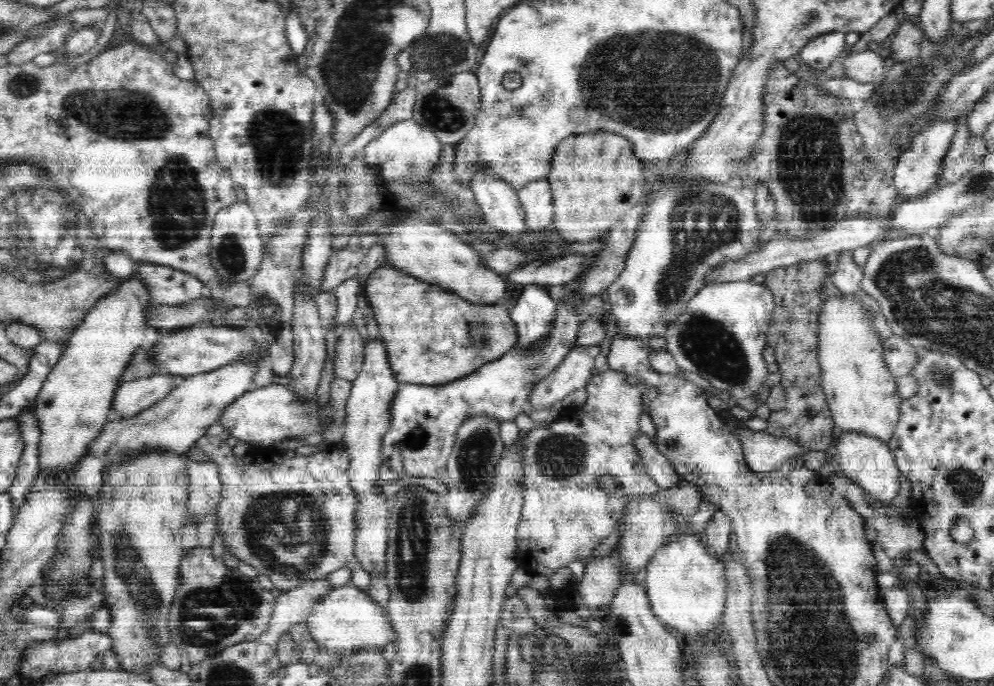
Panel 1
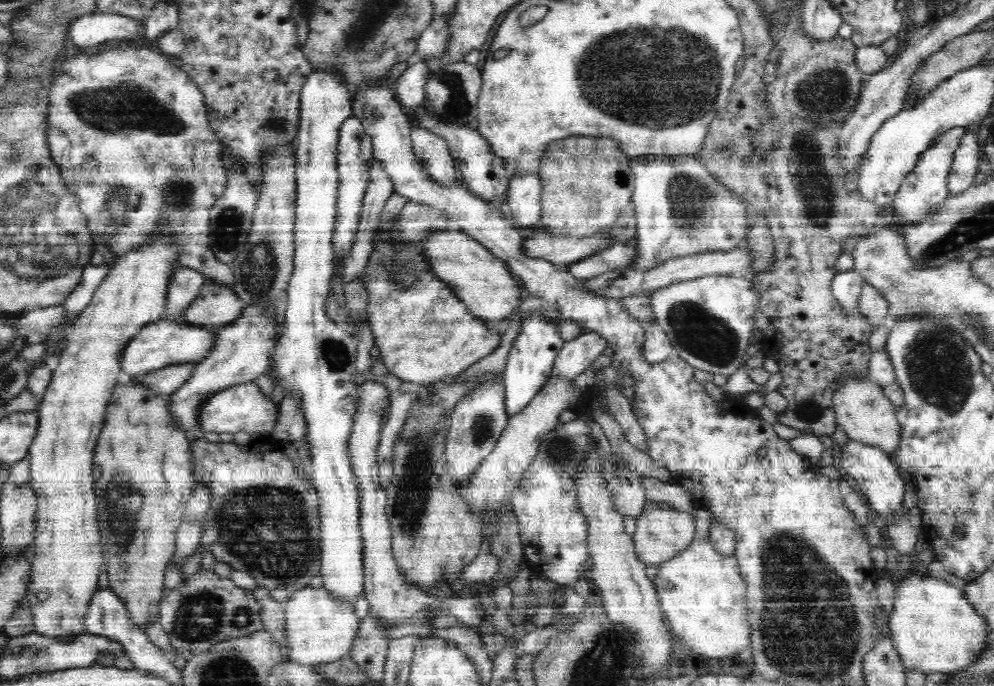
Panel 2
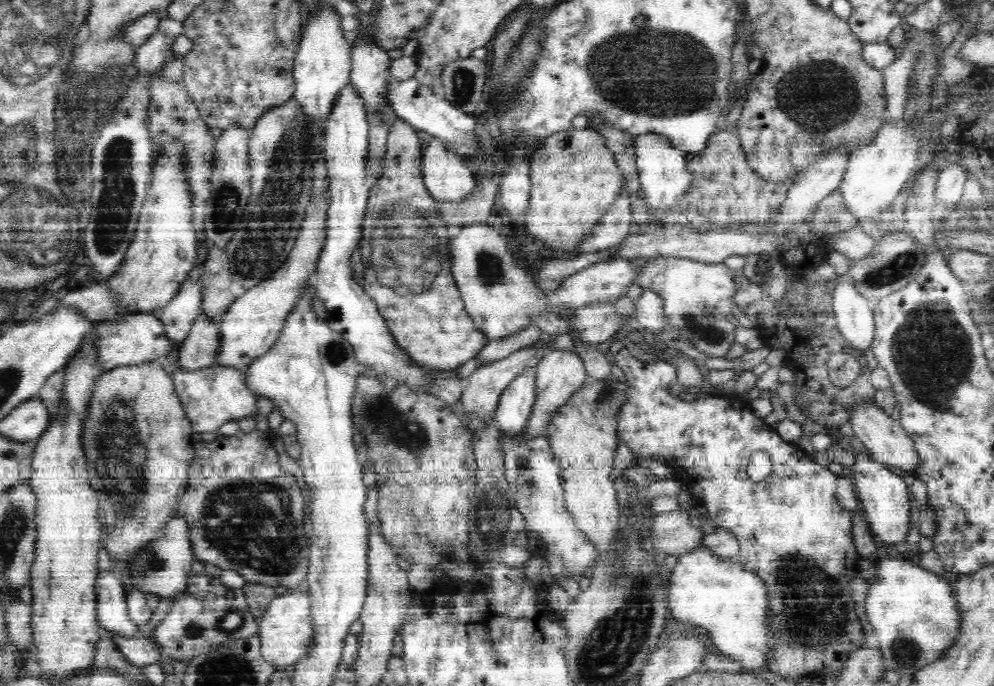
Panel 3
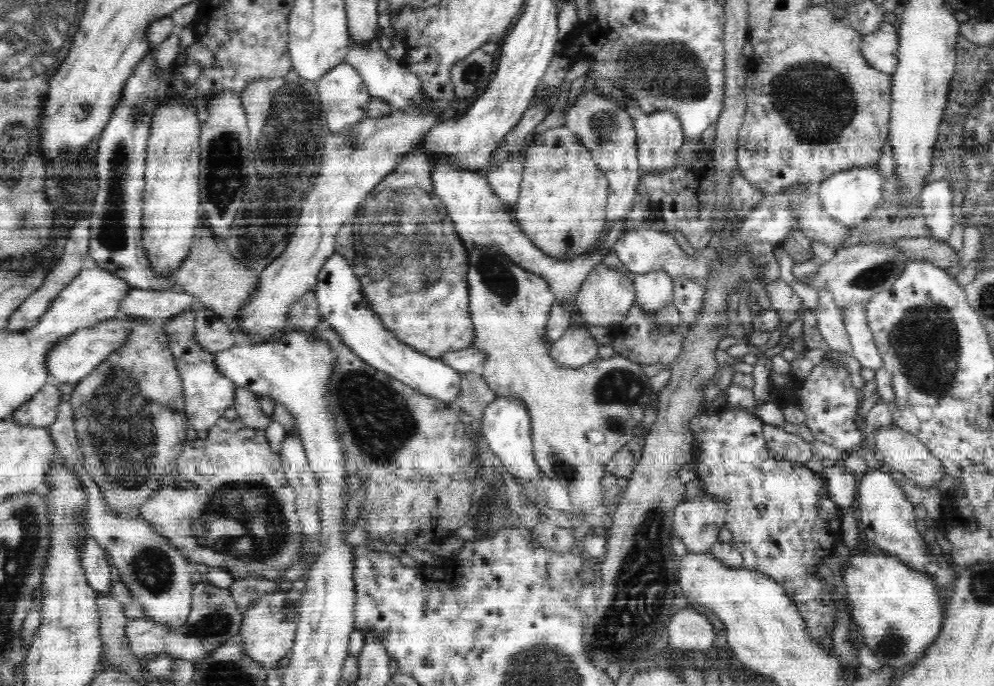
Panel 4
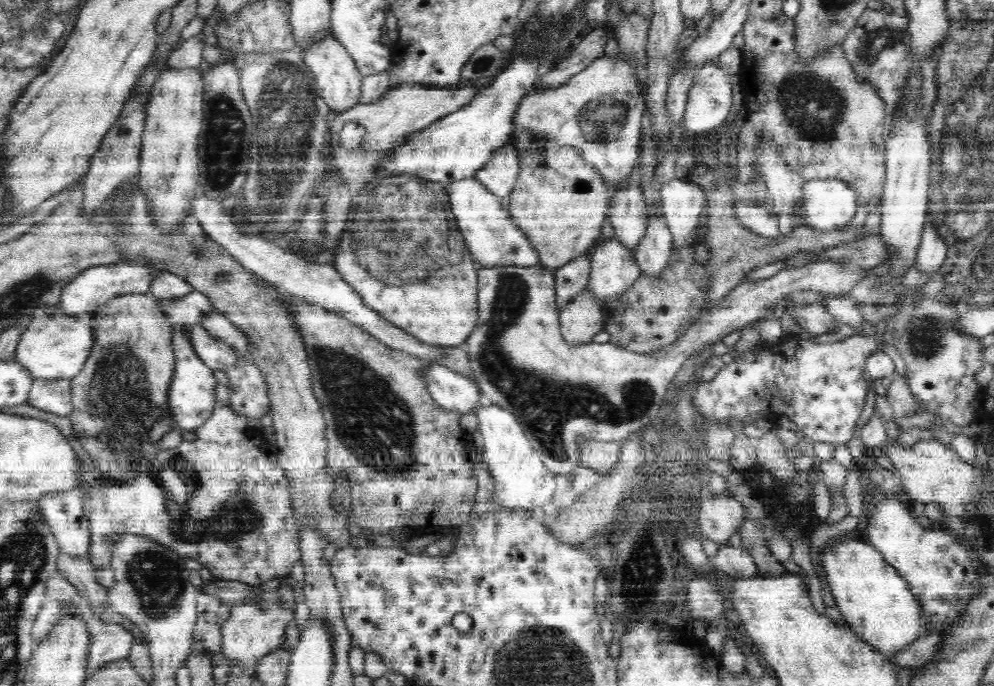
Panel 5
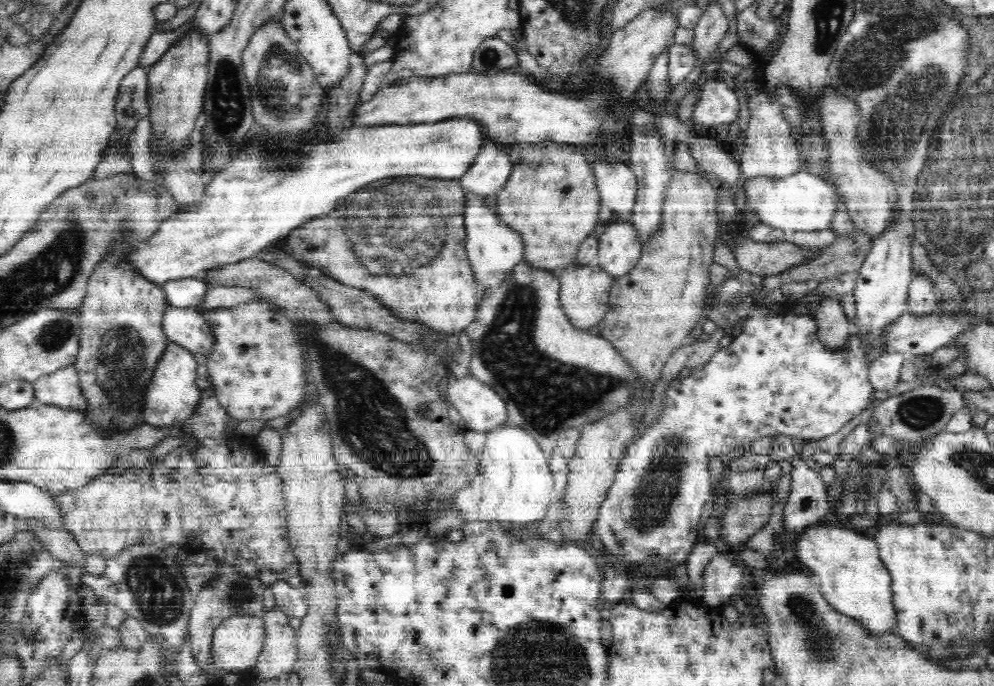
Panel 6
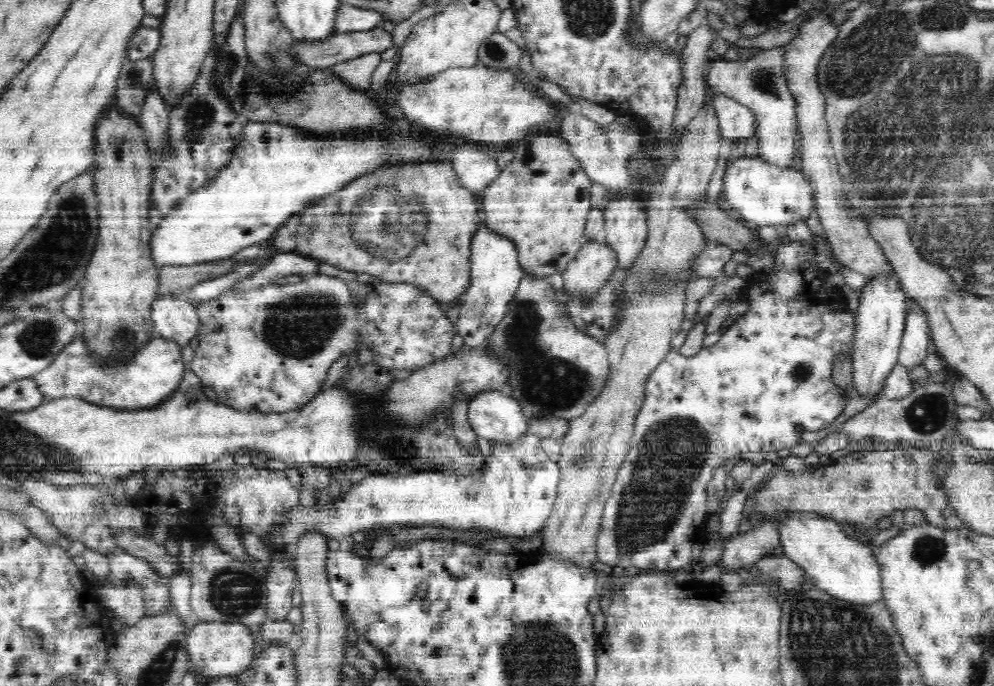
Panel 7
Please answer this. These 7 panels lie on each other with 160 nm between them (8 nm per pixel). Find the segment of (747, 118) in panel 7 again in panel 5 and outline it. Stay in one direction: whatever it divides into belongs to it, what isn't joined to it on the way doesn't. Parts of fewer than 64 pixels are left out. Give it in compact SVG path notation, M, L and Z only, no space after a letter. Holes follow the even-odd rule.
M710 61L697 70L693 80L685 106L684 129L697 135L718 130L730 114L729 109L732 102L730 75L718 67L718 62Z

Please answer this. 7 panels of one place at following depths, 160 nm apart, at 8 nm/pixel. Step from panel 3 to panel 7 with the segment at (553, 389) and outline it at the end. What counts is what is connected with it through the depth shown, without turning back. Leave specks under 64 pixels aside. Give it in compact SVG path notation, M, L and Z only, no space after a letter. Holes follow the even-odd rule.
M586 239L576 258L561 274L565 294L578 298L579 295L598 294L603 283L614 272L618 254L605 242Z

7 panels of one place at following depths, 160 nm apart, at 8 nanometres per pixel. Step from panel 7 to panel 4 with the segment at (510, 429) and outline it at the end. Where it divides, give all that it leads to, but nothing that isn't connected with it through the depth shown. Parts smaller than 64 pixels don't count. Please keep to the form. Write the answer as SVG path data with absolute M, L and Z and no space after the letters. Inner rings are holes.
M334 251L324 266L320 269L317 284L314 287L319 304L321 320L329 323L340 335L342 342L350 347L361 360L370 366L392 376L396 380L419 390L422 394L438 398L440 401L454 402L463 385L460 373L448 366L444 361L430 358L407 344L398 340L398 337L382 325L378 313L366 305L362 296L362 285L354 269L341 256Z

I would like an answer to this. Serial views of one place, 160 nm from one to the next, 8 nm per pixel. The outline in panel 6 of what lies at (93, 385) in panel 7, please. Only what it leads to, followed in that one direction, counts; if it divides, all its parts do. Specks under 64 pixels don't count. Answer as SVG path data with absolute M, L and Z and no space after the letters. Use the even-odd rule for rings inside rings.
M169 341L162 358L158 360L156 372L146 388L144 406L142 406L142 423L150 426L178 426L178 422L186 422L194 415L200 402L200 388L196 383L198 368L194 355L183 346ZM74 363L38 378L32 386L39 404L73 407L74 410L85 410L88 406L79 385L79 376Z

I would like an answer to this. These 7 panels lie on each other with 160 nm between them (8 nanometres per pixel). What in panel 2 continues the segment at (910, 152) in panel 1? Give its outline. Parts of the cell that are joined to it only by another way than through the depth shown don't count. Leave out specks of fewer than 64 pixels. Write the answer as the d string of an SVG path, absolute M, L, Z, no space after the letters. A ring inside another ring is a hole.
M964 128L948 130L936 138L932 146L925 150L917 165L911 170L908 177L901 184L897 195L892 202L891 211L898 222L905 224L922 222L933 217L941 208L941 204L949 197L947 180L955 150L959 147L962 136L966 134Z

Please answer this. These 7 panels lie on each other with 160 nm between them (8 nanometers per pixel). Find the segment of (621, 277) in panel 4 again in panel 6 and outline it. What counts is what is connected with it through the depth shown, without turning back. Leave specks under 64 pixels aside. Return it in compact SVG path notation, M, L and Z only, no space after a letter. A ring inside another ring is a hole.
M614 219L600 227L599 249L595 265L618 278L638 265L642 242L636 227L628 219Z

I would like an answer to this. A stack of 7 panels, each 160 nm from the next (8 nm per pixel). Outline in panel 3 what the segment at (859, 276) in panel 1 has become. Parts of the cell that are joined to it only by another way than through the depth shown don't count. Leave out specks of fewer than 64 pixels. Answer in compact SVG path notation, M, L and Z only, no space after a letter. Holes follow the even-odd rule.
M838 276L831 295L837 333L844 335L854 348L865 352L875 337L874 311L870 309L868 299L854 288L854 281L842 276Z

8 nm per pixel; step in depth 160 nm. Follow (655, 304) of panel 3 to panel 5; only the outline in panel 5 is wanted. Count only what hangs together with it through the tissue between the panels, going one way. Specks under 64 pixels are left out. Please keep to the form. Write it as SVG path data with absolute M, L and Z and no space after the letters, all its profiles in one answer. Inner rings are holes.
M648 212L646 236L634 250L638 268L644 276L660 274L670 261L672 235L664 214Z

